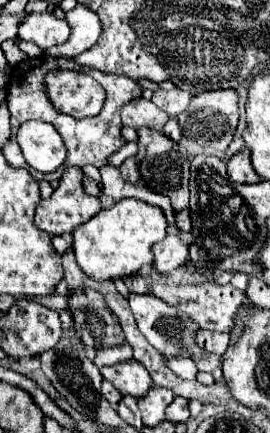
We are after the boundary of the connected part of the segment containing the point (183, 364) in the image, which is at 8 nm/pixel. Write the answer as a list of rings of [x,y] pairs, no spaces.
[[[172,358],[172,360],[168,360],[168,366],[186,380],[196,380],[196,376],[198,376],[198,368],[196,368],[194,360],[190,360],[190,358],[178,358],[178,360]]]

